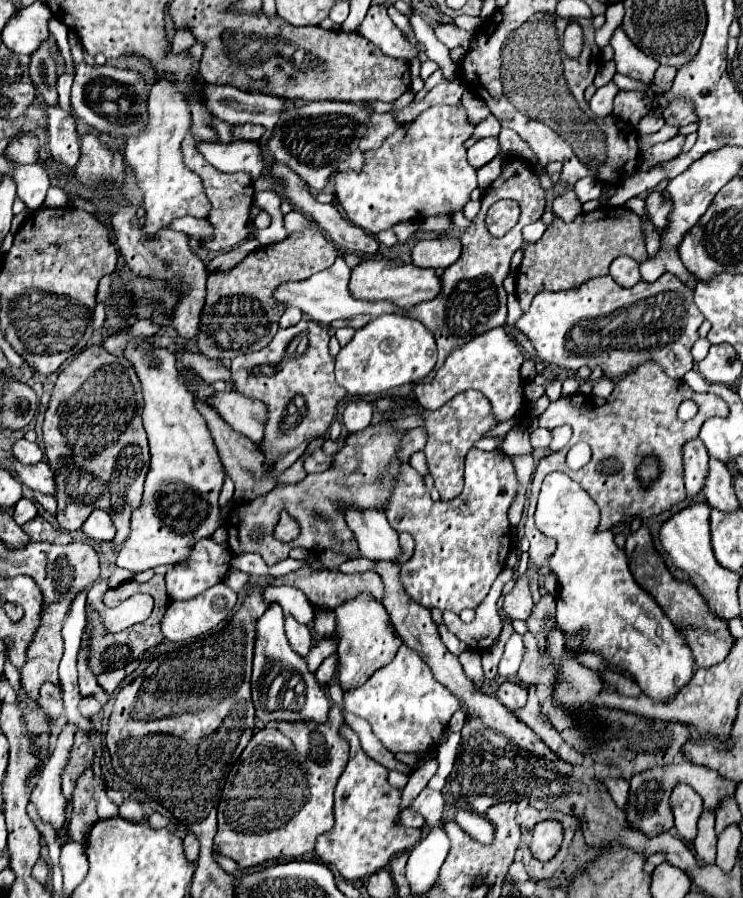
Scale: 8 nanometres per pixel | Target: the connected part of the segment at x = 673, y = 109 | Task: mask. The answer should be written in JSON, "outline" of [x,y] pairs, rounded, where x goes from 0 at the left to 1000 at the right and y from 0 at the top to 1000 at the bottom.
{"outline":[[[919,111],[900,114],[900,118],[892,122],[892,131],[898,138],[906,138],[906,140],[922,140],[922,138],[938,134],[933,118],[927,114],[919,114]]]}

